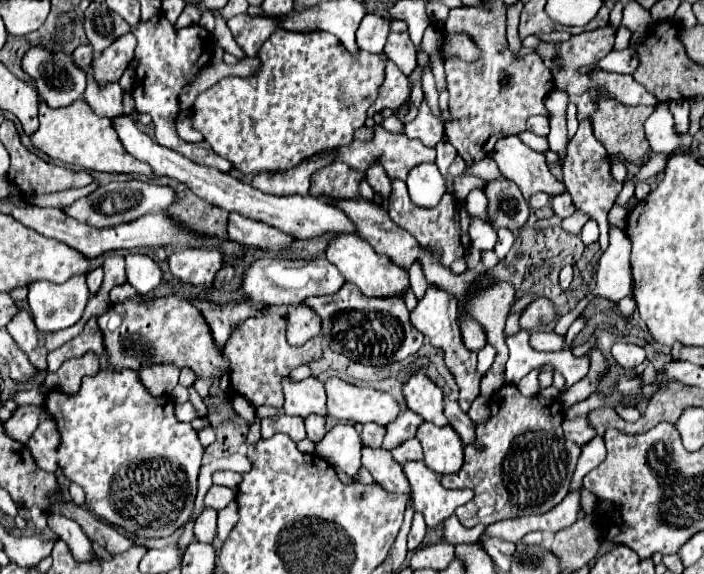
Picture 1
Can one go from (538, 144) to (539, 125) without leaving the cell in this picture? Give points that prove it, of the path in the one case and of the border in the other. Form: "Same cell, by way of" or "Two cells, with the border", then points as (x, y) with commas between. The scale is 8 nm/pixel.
Two cells, with the border (526, 129), (529, 132), (536, 134), (537, 136), (546, 137)

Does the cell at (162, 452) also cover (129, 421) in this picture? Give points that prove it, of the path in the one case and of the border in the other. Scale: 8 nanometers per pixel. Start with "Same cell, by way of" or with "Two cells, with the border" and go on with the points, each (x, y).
Same cell, by way of (149, 434)

